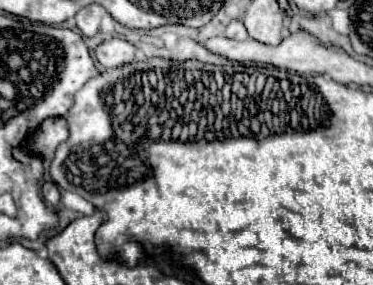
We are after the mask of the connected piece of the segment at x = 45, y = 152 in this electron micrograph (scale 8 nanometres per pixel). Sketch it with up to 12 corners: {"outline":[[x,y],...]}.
{"outline":[[47,118],[31,138],[45,164],[69,136],[65,118]]}

